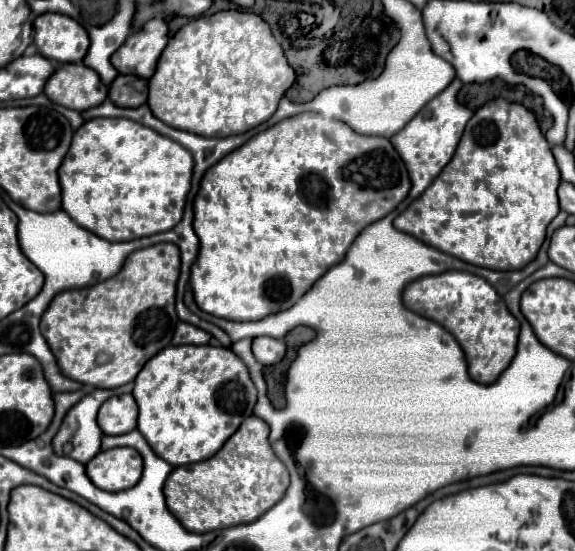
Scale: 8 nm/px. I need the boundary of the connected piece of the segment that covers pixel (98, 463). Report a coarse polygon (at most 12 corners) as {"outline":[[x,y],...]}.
{"outline":[[111,448],[85,470],[97,488],[117,492],[139,482],[143,460]]}

